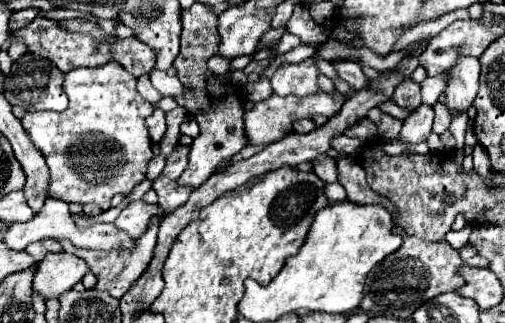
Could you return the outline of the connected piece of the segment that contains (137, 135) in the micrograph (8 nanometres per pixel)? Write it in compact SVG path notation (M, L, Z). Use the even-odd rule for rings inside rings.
M107 62L99 68L75 68L67 72L63 90L69 96L69 108L65 112L25 112L21 118L27 136L35 148L41 150L49 166L47 196L77 204L95 202L103 210L109 210L115 194L129 194L145 178L147 162L153 156L145 120L153 112L153 106L137 92L137 78L115 62Z

